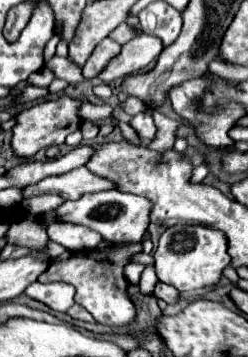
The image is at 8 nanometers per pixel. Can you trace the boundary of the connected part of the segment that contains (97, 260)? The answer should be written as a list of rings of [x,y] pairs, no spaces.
[[[141,244],[129,246],[111,246],[83,252],[63,252],[61,256],[51,260],[51,266],[45,274],[39,276],[39,282],[67,282],[75,286],[75,302],[89,310],[93,318],[101,324],[109,326],[128,326],[137,318],[137,308],[127,294],[129,280],[123,274],[123,268],[133,260],[133,256],[141,252]]]

